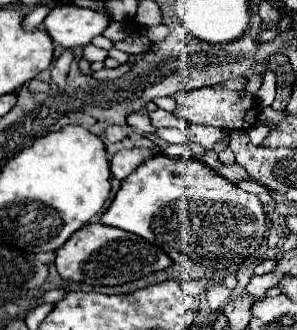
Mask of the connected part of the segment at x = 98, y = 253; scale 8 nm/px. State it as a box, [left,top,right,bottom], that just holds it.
[56,224,172,286]

